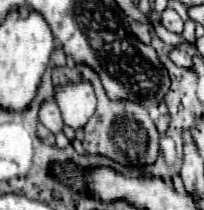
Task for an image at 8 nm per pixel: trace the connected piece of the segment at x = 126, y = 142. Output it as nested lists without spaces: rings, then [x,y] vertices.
[[[67,65],[53,73],[53,83],[57,87],[75,83],[75,81],[91,81],[91,85],[95,89],[95,97],[97,97],[97,111],[85,125],[83,149],[91,155],[105,155],[125,167],[153,165],[157,159],[157,153],[159,153],[159,133],[157,133],[147,109],[143,109],[139,103],[133,103],[133,101],[111,101],[105,95],[97,73],[85,65]]]

